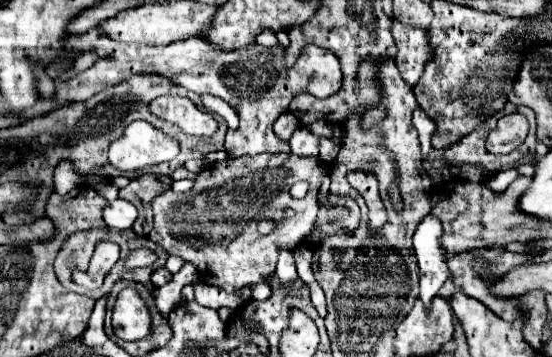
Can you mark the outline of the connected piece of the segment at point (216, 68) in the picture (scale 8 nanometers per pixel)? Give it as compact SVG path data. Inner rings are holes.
M97 27L81 35L71 35L65 47L71 55L83 51L95 51L99 59L93 67L67 81L59 79L59 71L61 71L59 65L51 67L49 75L55 81L55 99L53 101L39 99L37 105L23 117L45 115L65 101L85 101L109 85L119 85L131 73L163 73L195 93L219 95L231 107L235 107L239 115L239 127L227 129L225 151L229 153L229 157L281 153L281 151L289 153L287 141L279 141L275 137L273 121L281 113L289 111L291 97L295 97L301 91L307 91L315 97L329 97L341 87L339 59L331 51L315 45L305 45L291 69L283 65L283 57L287 57L287 49L279 43L275 47L263 47L255 43L255 45L247 45L247 49L235 49L231 53L223 53L223 49L215 49L215 45L211 45L211 41L207 41L201 35L171 45L123 45L121 41L107 37L107 33L103 33L103 29Z

